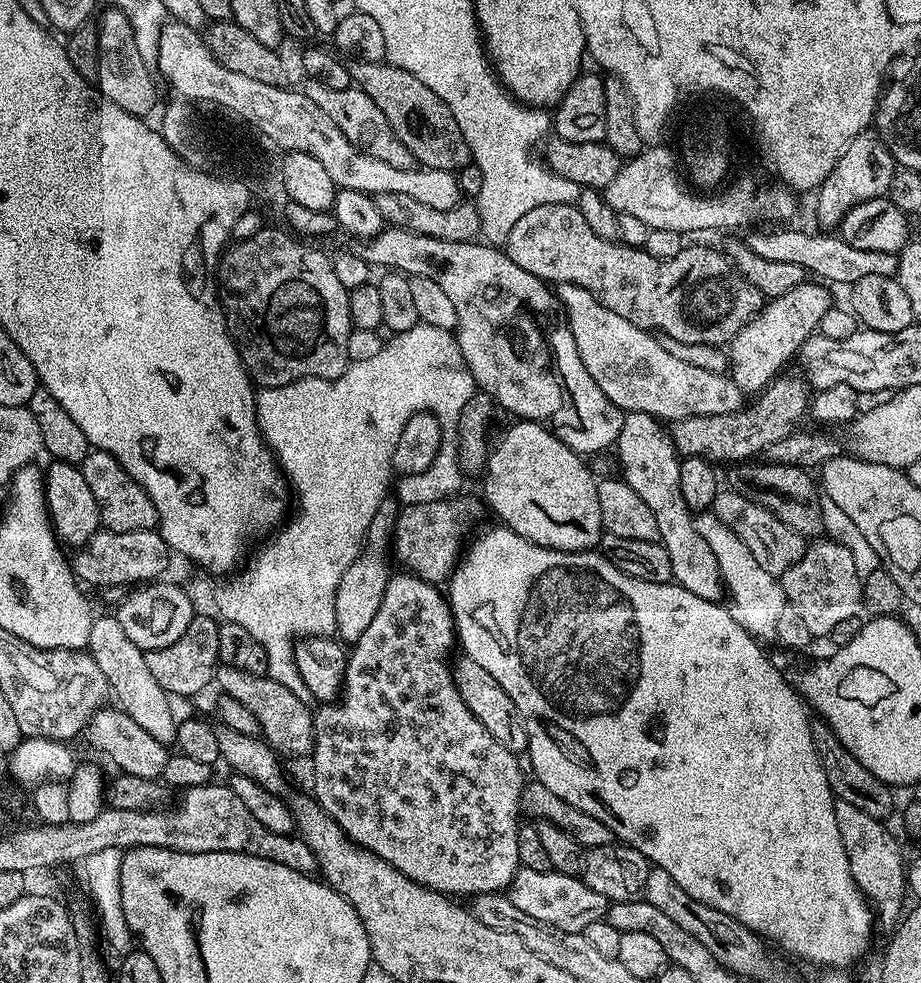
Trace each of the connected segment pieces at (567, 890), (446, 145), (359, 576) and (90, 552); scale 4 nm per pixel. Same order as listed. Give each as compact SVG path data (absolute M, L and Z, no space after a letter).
M520 868L513 876L506 895L509 900L538 922L544 922L559 930L583 933L590 922L598 922L605 919L610 901L598 890L590 890L590 886L584 883L578 876L567 876L561 872L539 872L529 868Z
M351 59L347 65L353 83L374 99L374 104L386 116L394 134L401 139L406 150L410 151L415 163L421 167L455 173L471 163L472 151L466 144L458 122L430 86L423 85L408 70L387 62L368 63L365 60Z
M395 495L385 496L378 506L374 519L370 522L365 536L365 545L360 556L343 572L335 592L335 626L337 637L348 644L356 643L363 631L370 626L371 619L378 612L385 593L389 578L392 575L392 549L395 543L397 520L402 506L394 498Z
M101 530L96 532L94 538L79 549L75 556L74 571L85 585L93 584L96 588L120 588L123 584L143 586L149 582L159 581L163 577L160 575L168 568L170 549L156 530L150 532Z

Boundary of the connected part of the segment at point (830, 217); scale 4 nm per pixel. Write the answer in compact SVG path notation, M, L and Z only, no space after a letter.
M865 130L842 150L842 158L830 170L830 174L820 183L818 194L818 218L815 223L824 230L839 229L842 218L854 206L858 206L867 200L873 200L879 196L887 196L894 174L898 171L898 165L893 156L888 153L888 148L880 141L879 135Z

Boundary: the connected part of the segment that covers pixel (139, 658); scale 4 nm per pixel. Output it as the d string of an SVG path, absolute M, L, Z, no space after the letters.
M97 615L93 619L87 651L94 658L94 662L98 662L98 670L102 670L102 674L108 680L114 700L116 696L115 703L162 745L175 745L178 716L172 713L173 701L168 693L162 690L162 686L158 686L154 674L150 674L146 666L144 649L130 642L126 630L122 630L122 622L118 622L115 615Z

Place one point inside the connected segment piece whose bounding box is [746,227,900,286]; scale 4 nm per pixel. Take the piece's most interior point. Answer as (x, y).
(829, 256)

